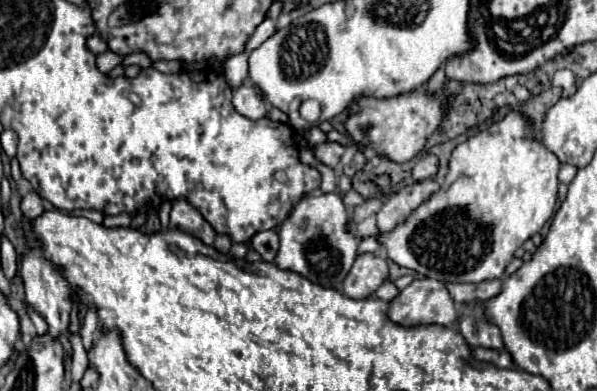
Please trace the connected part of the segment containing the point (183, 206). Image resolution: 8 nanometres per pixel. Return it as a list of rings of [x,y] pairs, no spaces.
[[[173,199],[169,227],[181,227],[181,229],[193,233],[195,237],[199,237],[207,245],[211,245],[215,241],[213,227],[201,217],[201,213],[187,199]]]

